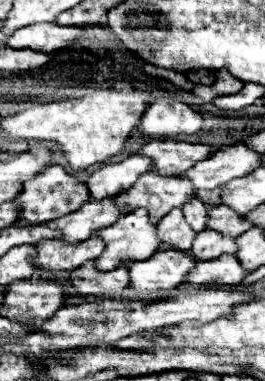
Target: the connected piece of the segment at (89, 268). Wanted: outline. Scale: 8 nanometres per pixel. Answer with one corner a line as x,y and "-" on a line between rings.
90,260
80,268
72,270
70,280
72,286
76,288
76,294
116,298
116,294
120,294
124,288
130,286
130,270
128,264
122,262
118,268
110,272
102,272
96,268
96,262

